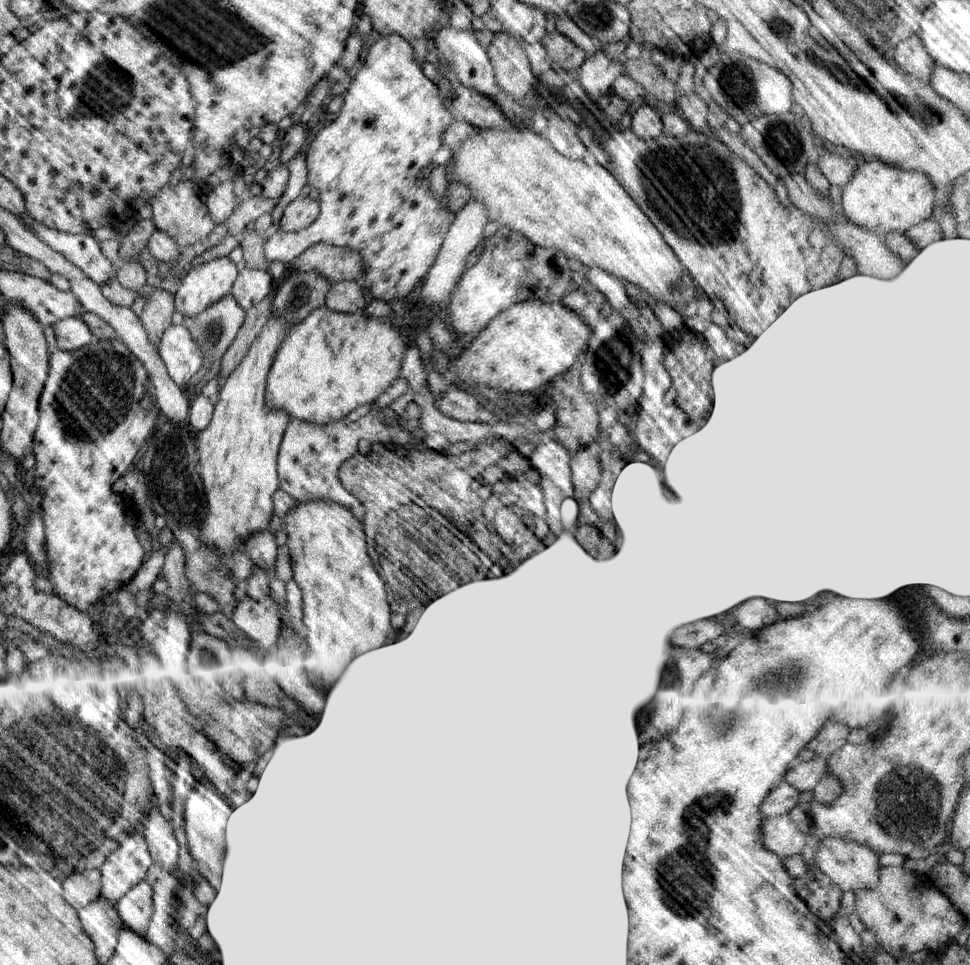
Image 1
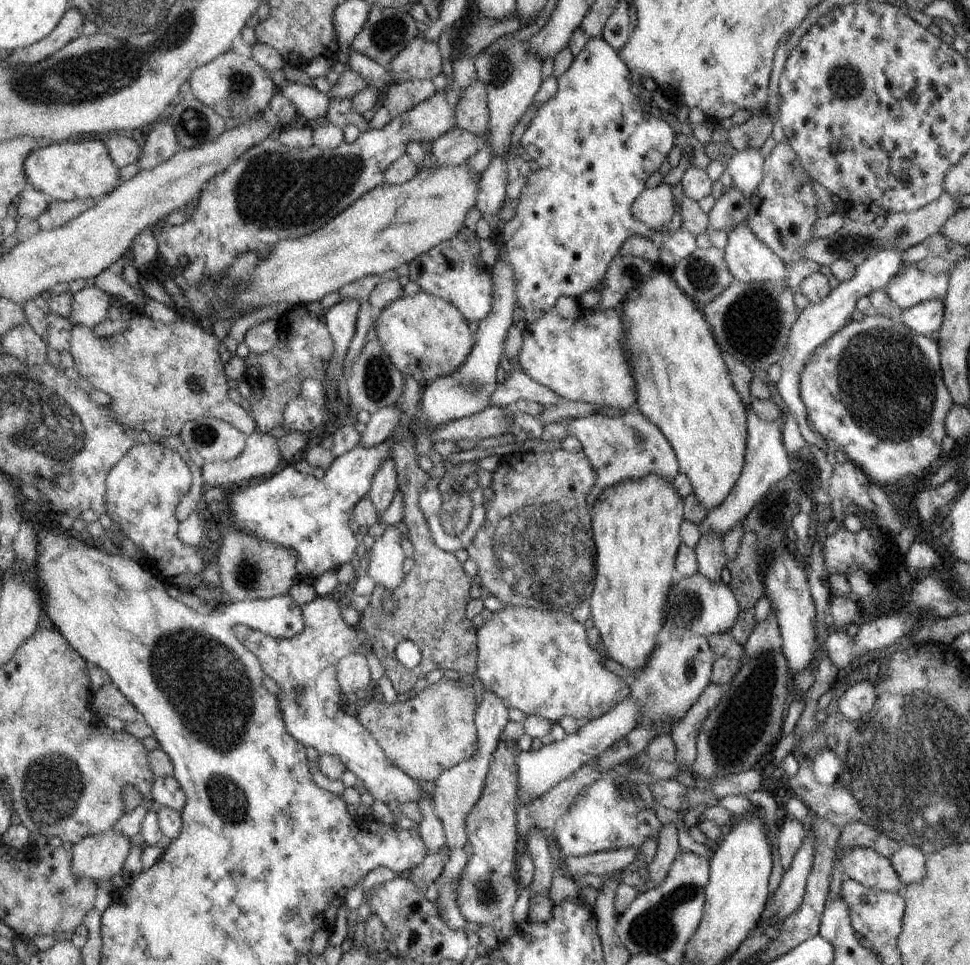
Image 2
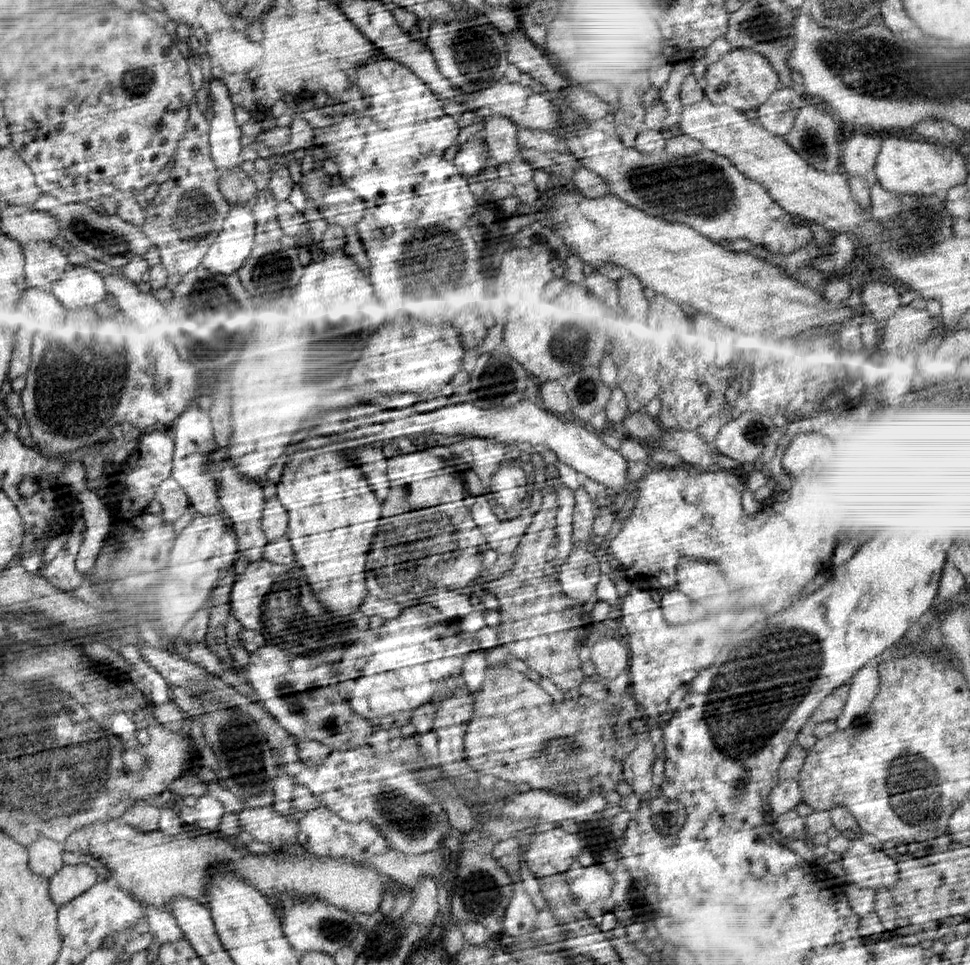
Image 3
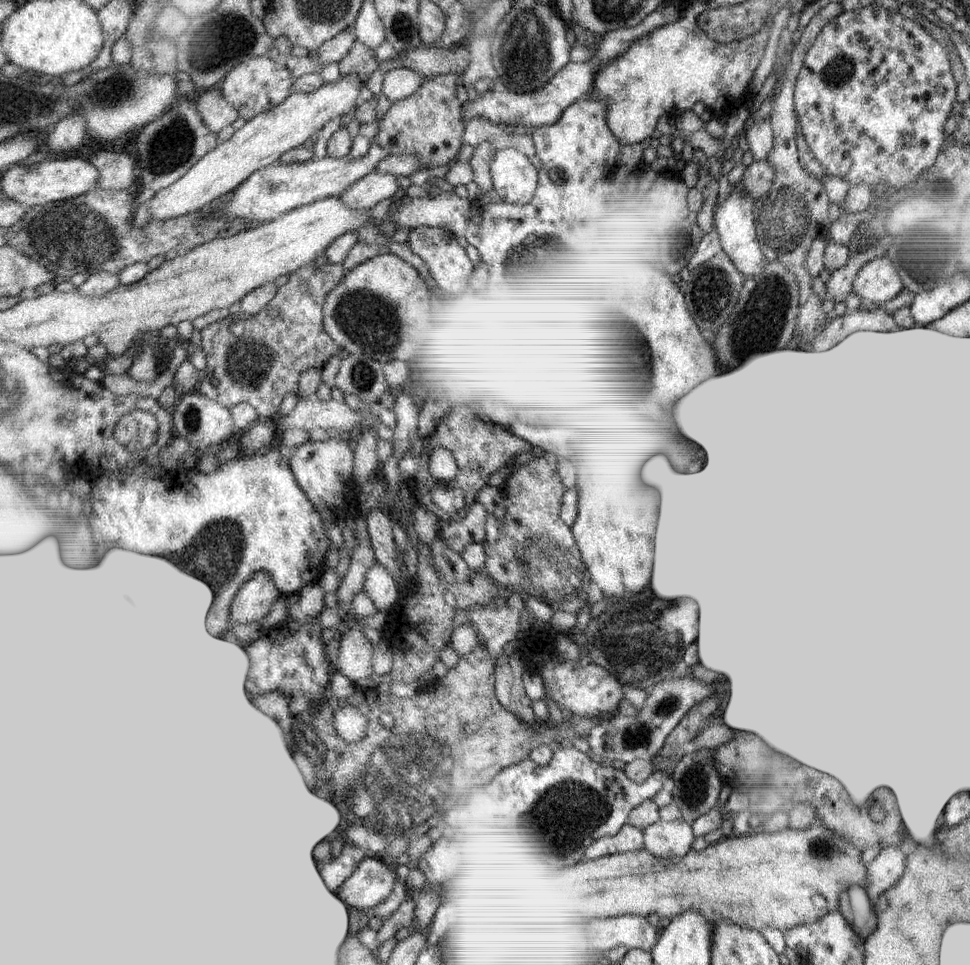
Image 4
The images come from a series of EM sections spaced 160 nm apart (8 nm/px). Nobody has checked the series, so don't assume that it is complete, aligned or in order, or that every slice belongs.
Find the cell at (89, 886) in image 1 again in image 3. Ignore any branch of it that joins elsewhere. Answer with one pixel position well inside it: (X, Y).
(45, 856)

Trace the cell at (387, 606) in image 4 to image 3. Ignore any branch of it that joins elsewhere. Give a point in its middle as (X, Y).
(577, 575)

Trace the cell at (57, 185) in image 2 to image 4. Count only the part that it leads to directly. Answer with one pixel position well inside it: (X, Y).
(61, 179)

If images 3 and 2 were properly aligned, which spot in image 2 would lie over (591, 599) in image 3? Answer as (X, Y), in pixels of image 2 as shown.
(371, 599)

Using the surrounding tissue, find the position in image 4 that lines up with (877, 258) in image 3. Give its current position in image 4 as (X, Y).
(101, 259)

